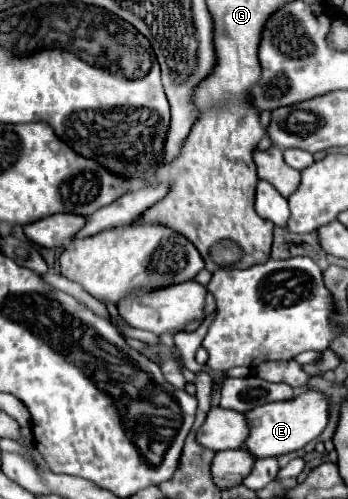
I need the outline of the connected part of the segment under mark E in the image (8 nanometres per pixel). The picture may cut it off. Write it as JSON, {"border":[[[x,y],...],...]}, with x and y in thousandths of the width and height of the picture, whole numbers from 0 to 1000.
{"border":[[[882,786],[882,790],[825,802],[825,806],[779,806],[779,810],[727,818],[704,830],[704,838],[710,838],[710,854],[716,854],[716,874],[698,890],[698,898],[733,918],[807,914],[807,910],[871,898],[876,890],[905,882],[934,862],[940,806],[917,786]]]}

